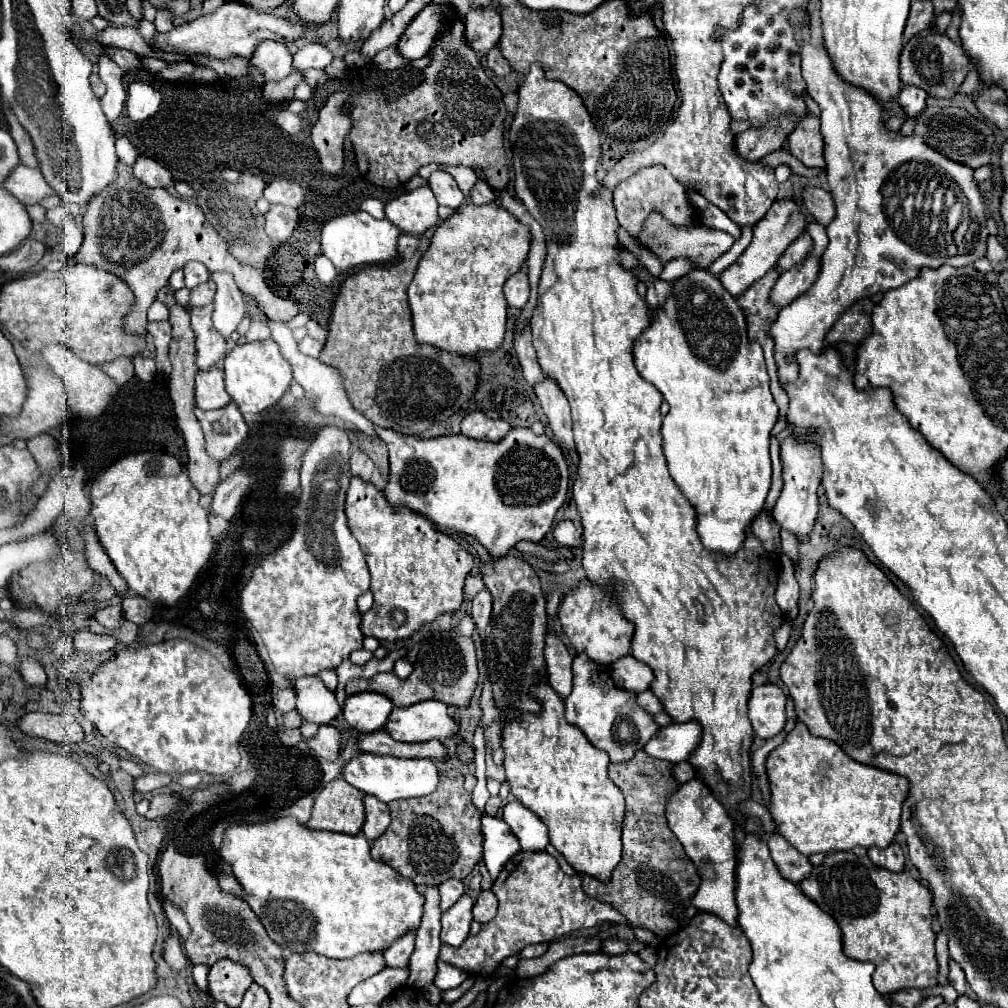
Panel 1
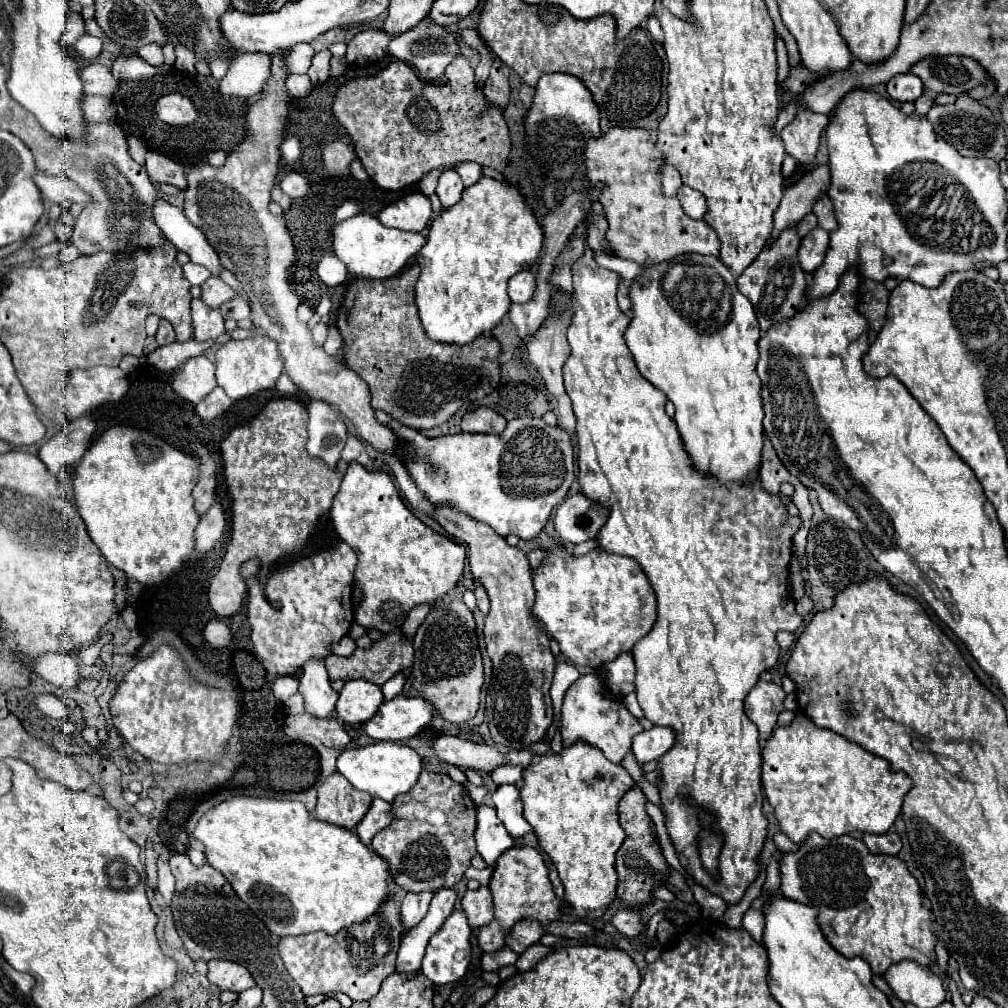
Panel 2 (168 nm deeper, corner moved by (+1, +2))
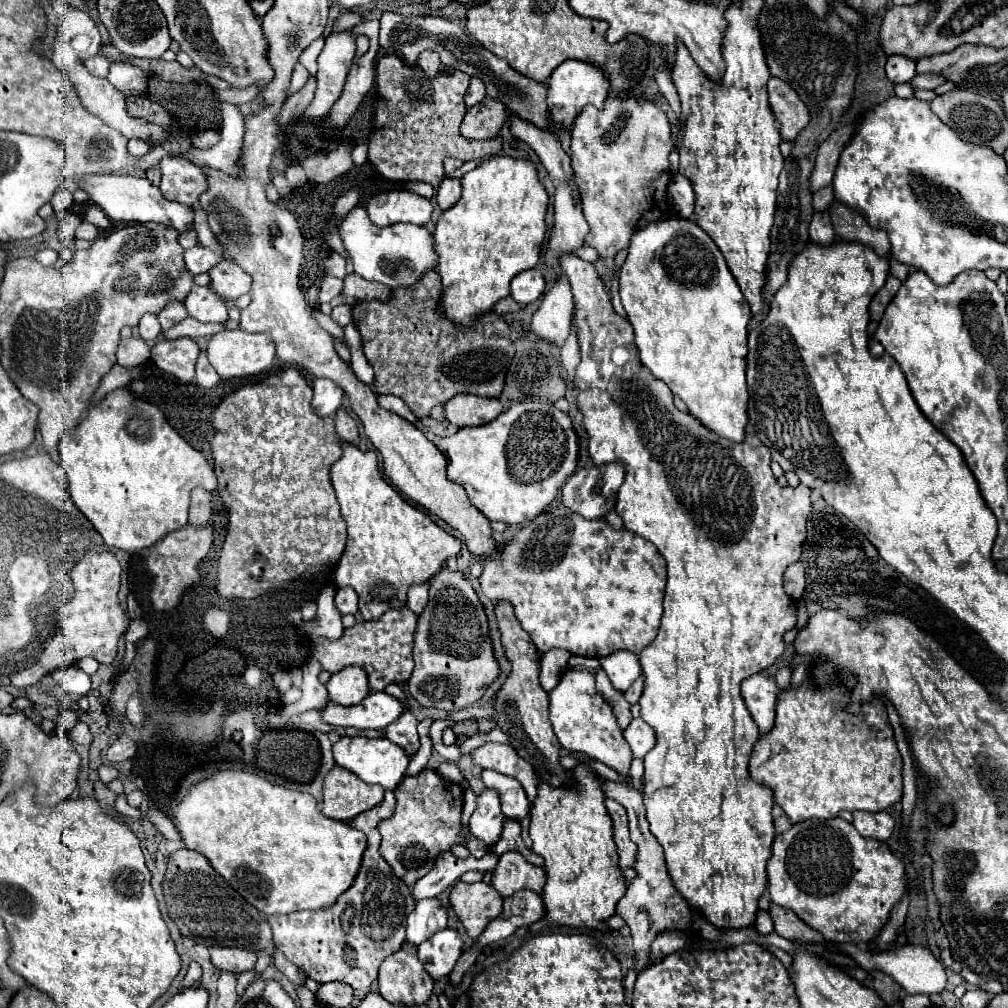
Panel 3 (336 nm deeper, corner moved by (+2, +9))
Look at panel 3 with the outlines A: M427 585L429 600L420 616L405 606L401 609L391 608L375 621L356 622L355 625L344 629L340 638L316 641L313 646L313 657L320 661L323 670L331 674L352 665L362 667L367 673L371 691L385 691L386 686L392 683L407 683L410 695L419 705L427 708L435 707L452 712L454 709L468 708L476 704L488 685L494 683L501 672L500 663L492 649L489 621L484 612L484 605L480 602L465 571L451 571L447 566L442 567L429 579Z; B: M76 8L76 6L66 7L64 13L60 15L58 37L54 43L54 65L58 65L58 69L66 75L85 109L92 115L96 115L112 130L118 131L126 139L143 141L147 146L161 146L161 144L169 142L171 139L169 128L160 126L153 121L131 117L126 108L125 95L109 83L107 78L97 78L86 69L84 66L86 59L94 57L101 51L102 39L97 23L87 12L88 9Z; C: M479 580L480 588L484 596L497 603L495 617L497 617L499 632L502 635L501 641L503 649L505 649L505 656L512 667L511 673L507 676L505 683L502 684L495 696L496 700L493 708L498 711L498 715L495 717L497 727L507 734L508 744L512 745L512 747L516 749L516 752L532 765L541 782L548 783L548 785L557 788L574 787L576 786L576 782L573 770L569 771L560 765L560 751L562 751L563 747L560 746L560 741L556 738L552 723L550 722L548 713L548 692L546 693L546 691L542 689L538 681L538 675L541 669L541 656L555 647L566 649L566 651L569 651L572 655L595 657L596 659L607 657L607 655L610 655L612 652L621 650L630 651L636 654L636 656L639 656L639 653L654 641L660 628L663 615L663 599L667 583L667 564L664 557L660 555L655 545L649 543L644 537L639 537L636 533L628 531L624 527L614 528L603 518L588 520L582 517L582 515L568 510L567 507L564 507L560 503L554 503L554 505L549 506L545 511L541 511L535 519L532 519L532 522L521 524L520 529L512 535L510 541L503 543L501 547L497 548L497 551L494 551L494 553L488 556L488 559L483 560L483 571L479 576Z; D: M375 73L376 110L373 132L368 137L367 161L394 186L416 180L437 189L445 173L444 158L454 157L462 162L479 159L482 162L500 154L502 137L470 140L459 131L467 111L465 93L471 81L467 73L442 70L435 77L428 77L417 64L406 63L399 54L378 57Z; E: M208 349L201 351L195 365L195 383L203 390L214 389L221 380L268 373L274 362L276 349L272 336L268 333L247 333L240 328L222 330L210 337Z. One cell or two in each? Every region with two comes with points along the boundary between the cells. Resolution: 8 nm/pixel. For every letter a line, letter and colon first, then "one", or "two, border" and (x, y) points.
A: two, border (418, 616), (412, 643), (412, 671), (407, 682)
B: one
C: two, border (497, 604), (505, 601), (512, 607), (521, 628), (541, 655)
D: one
E: two, border (206, 351), (209, 364), (221, 379)

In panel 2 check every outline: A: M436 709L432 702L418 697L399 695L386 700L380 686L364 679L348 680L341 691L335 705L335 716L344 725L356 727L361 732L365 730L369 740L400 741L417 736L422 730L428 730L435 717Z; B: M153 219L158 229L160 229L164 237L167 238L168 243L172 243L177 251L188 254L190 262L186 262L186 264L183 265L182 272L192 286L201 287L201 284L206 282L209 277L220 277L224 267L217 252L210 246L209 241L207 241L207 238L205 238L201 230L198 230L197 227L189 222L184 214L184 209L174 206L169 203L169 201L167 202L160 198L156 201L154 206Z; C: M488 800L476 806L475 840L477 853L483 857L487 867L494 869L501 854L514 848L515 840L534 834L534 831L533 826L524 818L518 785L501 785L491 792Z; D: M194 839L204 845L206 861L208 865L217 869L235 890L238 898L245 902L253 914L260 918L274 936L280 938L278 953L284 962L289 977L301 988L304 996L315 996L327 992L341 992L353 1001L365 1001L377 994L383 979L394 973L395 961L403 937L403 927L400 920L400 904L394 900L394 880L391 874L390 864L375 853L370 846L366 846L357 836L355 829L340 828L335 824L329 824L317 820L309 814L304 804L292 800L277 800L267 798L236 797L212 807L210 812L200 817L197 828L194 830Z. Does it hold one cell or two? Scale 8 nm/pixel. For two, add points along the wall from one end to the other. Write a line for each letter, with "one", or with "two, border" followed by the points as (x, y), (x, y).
A: two, border (384, 700), (377, 711), (360, 728)
B: two, border (190, 262), (203, 265), (210, 272), (211, 276)
C: two, border (490, 801), (496, 816), (514, 840)
D: two, border (393, 893), (362, 924), (334, 934), (312, 931), (280, 938)

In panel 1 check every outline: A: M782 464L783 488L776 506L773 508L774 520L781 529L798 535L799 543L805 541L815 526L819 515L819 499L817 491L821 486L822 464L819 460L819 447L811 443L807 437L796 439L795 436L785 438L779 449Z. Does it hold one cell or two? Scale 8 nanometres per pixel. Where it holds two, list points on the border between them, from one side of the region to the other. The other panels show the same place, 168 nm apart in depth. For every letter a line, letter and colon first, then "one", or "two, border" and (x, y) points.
A: one

